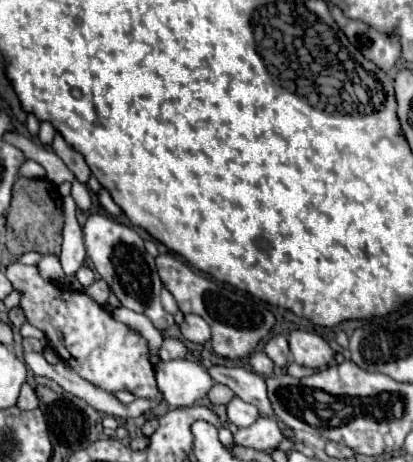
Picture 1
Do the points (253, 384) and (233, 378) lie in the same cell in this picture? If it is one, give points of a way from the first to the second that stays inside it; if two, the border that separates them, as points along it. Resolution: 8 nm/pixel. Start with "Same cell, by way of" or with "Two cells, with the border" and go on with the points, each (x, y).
Same cell, by way of (243, 379)

